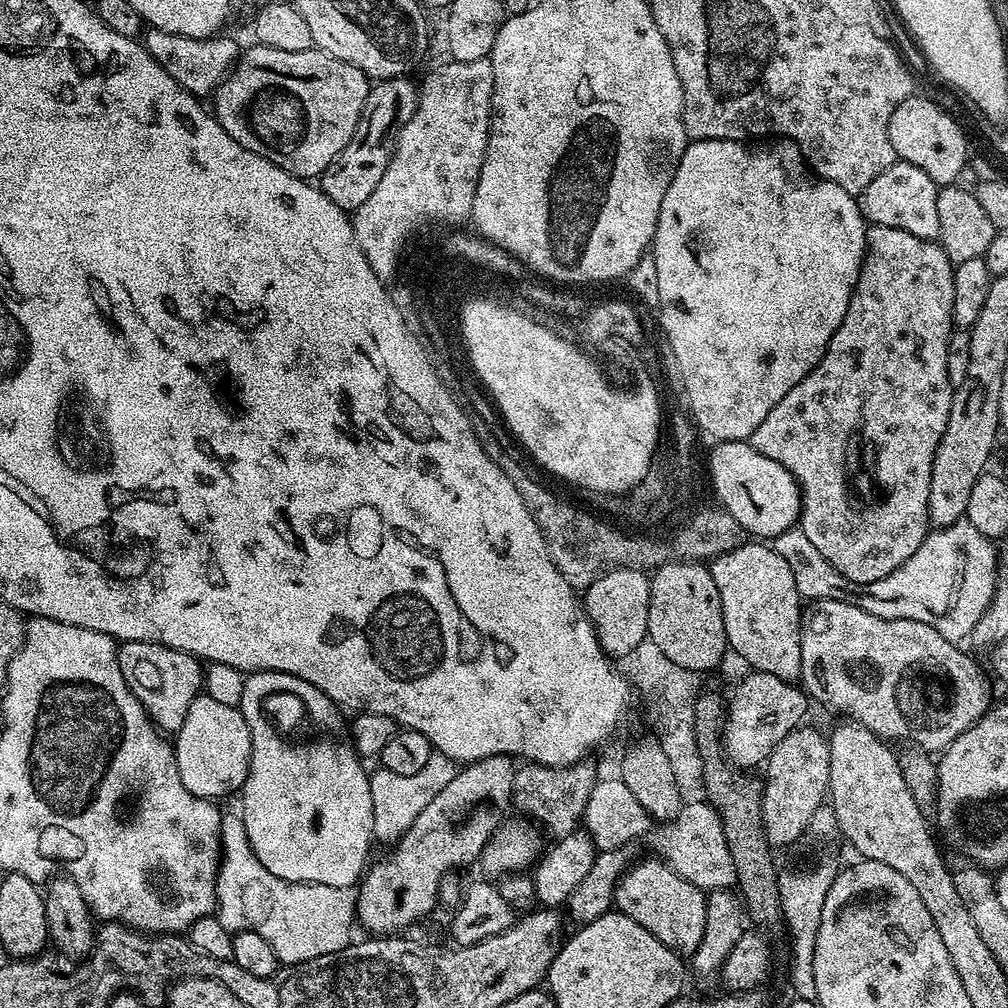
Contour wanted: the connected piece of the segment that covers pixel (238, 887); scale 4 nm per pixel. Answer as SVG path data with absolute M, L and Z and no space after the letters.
M243 815L220 817L220 867L216 870L216 919L233 934L253 932L270 942L270 950L274 950L277 961L281 965L301 964L314 958L322 958L322 954L334 954L347 948L352 936L352 924L357 923L356 893L353 886L322 886L321 884L291 884L278 874L270 874L262 862L254 854L250 842L246 838L246 826Z

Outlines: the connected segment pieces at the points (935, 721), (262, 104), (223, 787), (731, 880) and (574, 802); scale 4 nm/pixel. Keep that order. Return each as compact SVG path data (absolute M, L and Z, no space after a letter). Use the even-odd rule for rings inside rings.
M851 599L844 601L812 600L802 612L800 645L802 646L802 666L800 667L799 683L802 685L805 693L815 703L817 700L818 703L825 704L826 707L833 708L836 712L841 712L844 715L841 717L866 726L873 734L879 736L885 742L901 740L904 746L919 748L921 752L927 752L929 754L943 753L945 748L952 745L954 738L958 738L963 732L970 730L970 726L977 724L994 704L994 699L992 700L992 684L988 681L989 673L987 671L984 673L963 652L963 647L959 643L947 641L946 638L938 634L938 630L931 629L930 626L923 622L887 620L886 618L875 617L874 614L867 613L866 610L860 608Z
M259 42L253 48L245 47L240 59L236 61L231 72L220 81L214 93L216 121L246 150L254 150L262 158L274 162L282 170L292 176L301 178L319 178L326 166L338 158L338 154L354 138L354 130L360 121L362 106L368 97L370 81L367 74L352 66L350 62L342 62L330 54L321 52L319 48L291 52L290 50L274 50Z
M201 694L194 698L194 702L190 702L190 710L186 710L186 722L182 722L180 729L174 733L174 751L182 786L186 786L190 794L216 802L221 799L219 796L228 796L231 792L239 793L244 787L252 753L250 726L246 726L246 718L235 703L227 704L216 696Z
M706 800L683 803L672 820L659 823L649 835L650 846L659 859L671 866L680 877L703 891L731 889L736 882L733 858L722 830L721 816Z
M579 760L577 764L571 764L565 768L547 768L544 764L524 762L519 765L514 774L514 786L512 787L512 804L521 817L535 822L537 825L544 824L543 831L549 832L552 838L559 838L577 831L581 827L586 810L586 802L590 802L590 790L594 790L598 779L596 768L588 760Z

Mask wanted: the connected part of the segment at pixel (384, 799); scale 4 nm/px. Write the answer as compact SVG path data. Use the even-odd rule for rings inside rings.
M433 751L430 762L426 762L426 766L422 766L422 770L418 770L418 774L390 774L390 770L381 767L377 767L375 771L368 778L370 802L374 802L372 834L379 843L381 840L382 843L391 845L404 835L404 831L411 826L414 818L418 818L418 814L422 814L422 810L426 810L427 804L454 779L458 765L450 757Z

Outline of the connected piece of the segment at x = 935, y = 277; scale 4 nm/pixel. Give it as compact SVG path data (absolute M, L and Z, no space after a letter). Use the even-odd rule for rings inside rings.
M871 225L867 229L868 243L864 250L864 264L860 268L860 277L850 298L850 306L846 306L846 318L842 318L842 326L834 330L834 338L830 338L830 346L826 346L826 354L762 418L762 426L754 430L750 443L758 454L766 454L766 458L774 458L796 480L800 487L800 518L798 526L810 538L812 545L822 557L850 583L864 584L885 578L891 571L898 570L911 555L914 554L930 533L928 507L930 506L930 478L934 466L934 456L938 450L938 442L942 442L942 434L946 430L946 418L950 418L950 406L954 385L946 374L946 350L948 340L954 331L952 307L954 306L954 265L952 259L945 254L936 240L923 240L906 230L898 230L894 226Z

